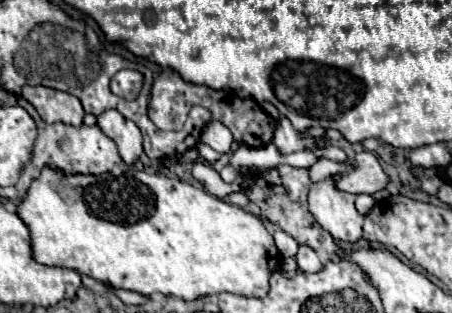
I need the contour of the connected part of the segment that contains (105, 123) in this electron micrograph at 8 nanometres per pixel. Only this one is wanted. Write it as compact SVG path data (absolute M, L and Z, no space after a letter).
M107 109L97 115L97 125L101 127L101 131L107 137L111 137L117 143L119 153L127 165L131 165L139 159L139 155L143 153L141 131L133 121L125 119L115 109Z

